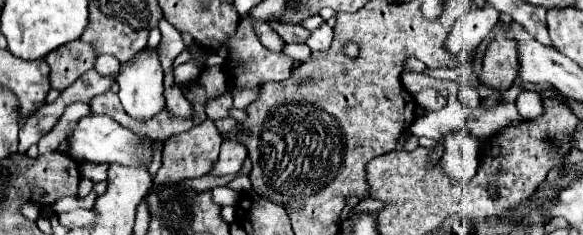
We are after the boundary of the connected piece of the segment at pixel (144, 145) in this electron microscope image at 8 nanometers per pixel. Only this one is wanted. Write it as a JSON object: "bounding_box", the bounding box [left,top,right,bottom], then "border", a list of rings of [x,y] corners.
{"bounding_box":[69,115,155,169],"border":[[[87,115],[79,121],[79,125],[73,129],[73,135],[69,139],[71,145],[71,157],[73,159],[87,159],[93,163],[119,163],[119,165],[133,165],[133,167],[145,167],[149,169],[155,159],[155,147],[153,139],[147,135],[139,135],[117,121],[113,121],[107,115]]]}

